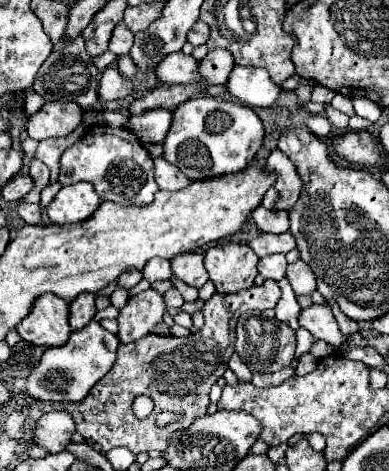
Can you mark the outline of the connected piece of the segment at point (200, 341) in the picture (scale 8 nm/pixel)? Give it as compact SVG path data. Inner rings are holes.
M265 281L263 285L253 285L245 291L239 291L239 293L233 293L233 295L223 295L223 293L215 293L203 307L203 313L205 313L205 325L197 331L197 333L191 333L189 337L173 337L173 335L145 335L141 337L139 341L133 341L133 343L121 343L119 349L117 349L117 361L113 365L113 369L89 391L89 395L81 401L81 403L47 403L47 401L33 401L31 407L29 407L29 415L39 421L41 415L49 413L49 411L69 411L69 415L75 419L77 423L77 431L79 435L83 435L85 439L93 439L105 453L113 447L127 447L131 453L139 455L139 453L149 453L149 451L163 451L167 447L167 437L177 431L177 429L187 429L195 417L199 415L205 415L207 413L207 405L209 405L209 389L213 383L217 383L217 379L225 373L227 369L227 361L229 357L233 355L235 347L233 347L233 337L235 337L235 323L237 323L237 317L245 311L251 311L251 309L259 309L259 311L265 311L265 309L273 309L277 305L281 297L281 289L275 281ZM137 395L149 395L155 403L155 409L153 413L147 417L147 419L137 419L131 411L131 403ZM163 411L177 411L177 413L183 413L183 417L167 427L159 427L155 423L155 417Z

